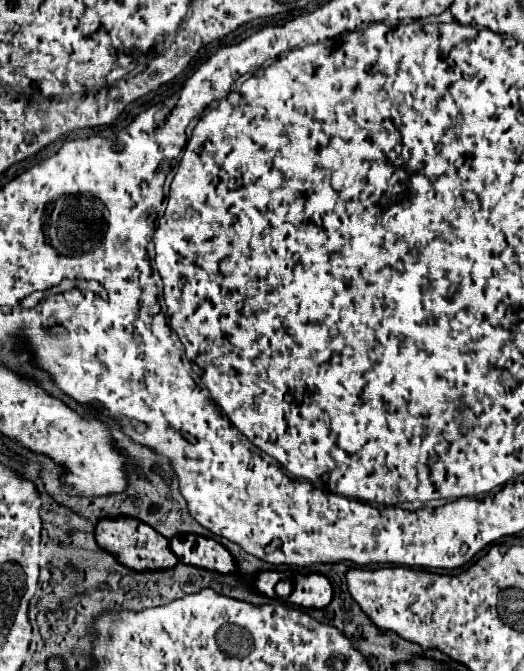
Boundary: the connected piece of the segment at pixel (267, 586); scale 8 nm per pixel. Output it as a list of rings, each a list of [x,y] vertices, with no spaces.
[[[277,570],[261,572],[261,574],[259,574],[259,580],[255,582],[255,588],[257,588],[261,594],[269,596],[269,598],[277,598],[277,594],[275,594],[275,586],[277,586],[277,582],[279,582],[281,578],[283,578],[283,574],[277,572]]]

